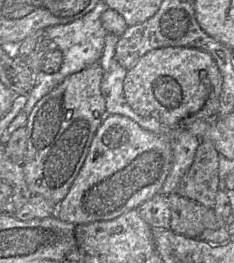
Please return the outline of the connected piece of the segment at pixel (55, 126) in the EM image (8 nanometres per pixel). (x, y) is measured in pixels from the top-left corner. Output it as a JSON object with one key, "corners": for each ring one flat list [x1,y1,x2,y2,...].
{"corners":[[99,63,86,67,67,76,33,107,25,126,27,149,21,162,32,195,41,195,58,205,69,192,86,160,94,135,107,116,105,100,101,94,102,76,103,70]]}

